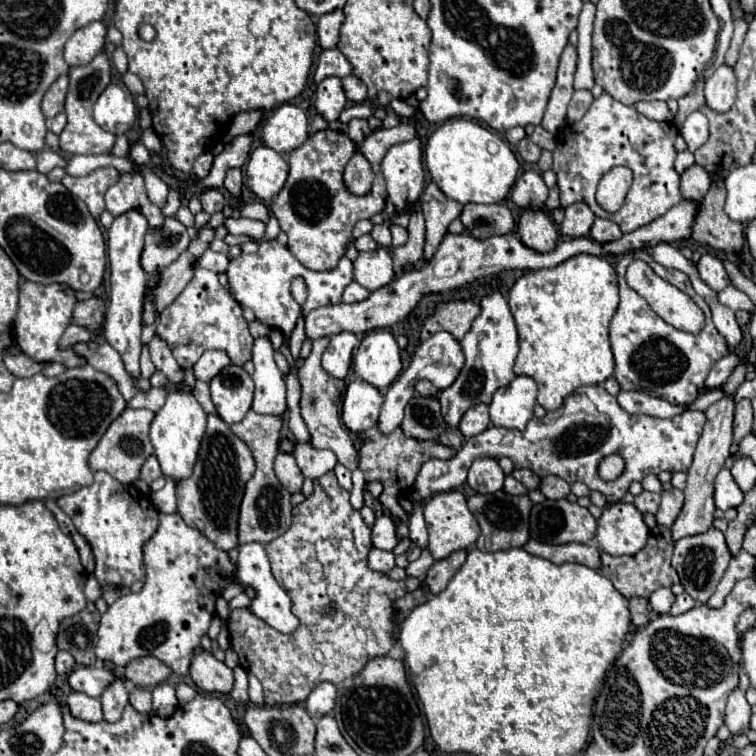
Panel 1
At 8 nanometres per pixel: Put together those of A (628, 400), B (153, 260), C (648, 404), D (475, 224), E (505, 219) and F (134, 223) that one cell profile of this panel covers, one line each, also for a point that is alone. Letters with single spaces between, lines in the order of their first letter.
A C
B
D E
F

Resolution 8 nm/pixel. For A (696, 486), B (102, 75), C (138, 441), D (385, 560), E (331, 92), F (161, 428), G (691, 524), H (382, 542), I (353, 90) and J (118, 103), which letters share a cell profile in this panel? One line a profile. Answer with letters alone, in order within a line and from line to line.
A G
B
C
D
E
F
H
I
J

